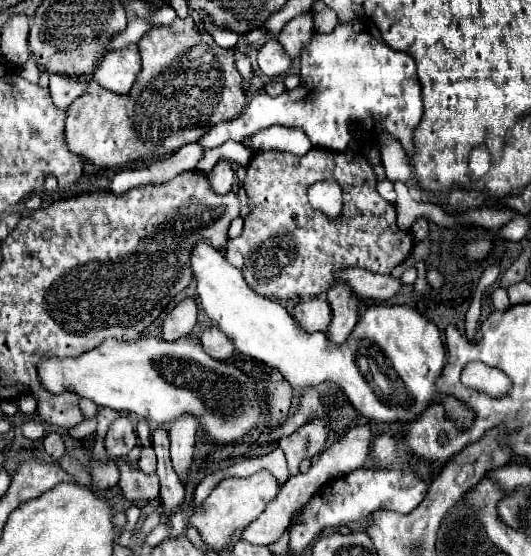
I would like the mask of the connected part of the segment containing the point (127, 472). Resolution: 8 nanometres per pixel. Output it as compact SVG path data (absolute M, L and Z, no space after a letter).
M118 460L120 466L120 490L122 496L128 502L148 502L148 500L156 500L160 494L160 484L158 484L158 476L150 476L150 474L142 474L140 470L132 468L130 464L126 464L126 460Z

